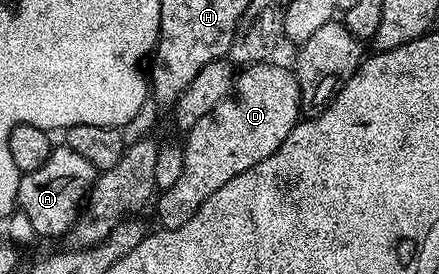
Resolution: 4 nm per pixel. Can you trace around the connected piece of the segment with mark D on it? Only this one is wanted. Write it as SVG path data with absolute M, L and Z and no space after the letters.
M267 61L241 69L234 82L234 93L223 102L219 102L209 114L198 120L198 124L194 124L192 130L187 131L188 143L183 143L182 146L184 151L182 176L154 202L156 218L163 229L182 228L182 224L186 224L186 220L190 220L194 212L202 208L204 201L214 192L218 192L222 184L226 184L226 180L234 180L234 176L246 172L246 168L254 168L254 164L266 160L266 156L274 153L282 144L282 140L290 136L297 122L301 121L300 89L296 83L295 73L289 67L287 70L284 66L272 65L271 61Z

